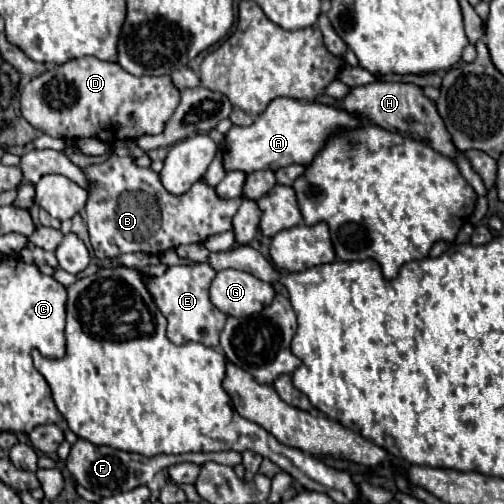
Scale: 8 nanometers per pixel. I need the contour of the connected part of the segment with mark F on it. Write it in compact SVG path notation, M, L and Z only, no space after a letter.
M79 438L69 452L67 458L67 470L71 472L71 476L75 478L77 484L81 484L83 488L99 494L99 496L115 496L121 492L129 492L137 486L149 484L153 480L153 476L157 472L161 472L163 468L169 468L171 464L179 464L179 462L193 462L193 464L205 464L205 462L217 462L217 464L225 464L225 466L237 466L241 464L241 454L239 452L189 452L189 454L179 454L179 456L167 456L167 454L159 454L153 458L145 458L141 454L133 454L133 452L123 452L111 446L95 446L83 438Z

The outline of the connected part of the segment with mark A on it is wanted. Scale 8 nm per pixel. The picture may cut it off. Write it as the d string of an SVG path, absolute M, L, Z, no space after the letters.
M275 98L263 114L247 128L231 126L231 130L221 140L223 150L223 168L227 172L239 170L245 174L257 170L277 170L291 164L307 166L313 156L323 148L329 132L337 128L353 128L359 124L359 118L335 108L317 102L299 102L293 98Z

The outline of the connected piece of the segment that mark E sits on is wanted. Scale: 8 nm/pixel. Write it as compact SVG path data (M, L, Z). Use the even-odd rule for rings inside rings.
M177 264L169 266L161 276L147 276L147 290L153 296L155 304L159 306L161 314L167 318L167 336L175 344L187 342L201 342L209 348L219 346L219 334L225 326L227 316L219 312L209 302L209 284L215 276L215 270L207 264Z

